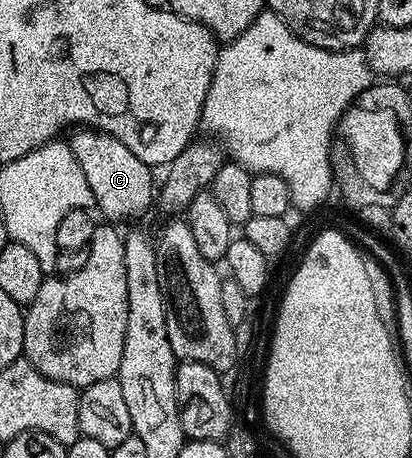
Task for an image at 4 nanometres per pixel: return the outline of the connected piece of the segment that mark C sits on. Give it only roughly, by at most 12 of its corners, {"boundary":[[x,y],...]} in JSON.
{"boundary":[[78,127],[68,144],[107,222],[155,204],[151,166]]}

